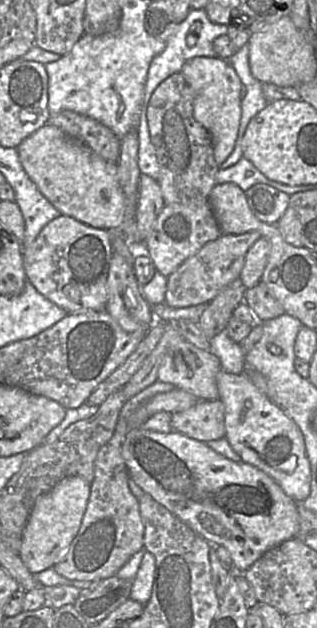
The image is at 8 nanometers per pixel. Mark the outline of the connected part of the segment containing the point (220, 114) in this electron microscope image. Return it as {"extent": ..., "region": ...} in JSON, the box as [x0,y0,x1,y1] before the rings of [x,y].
{"extent":[180,57,242,166],"region":[[[193,57],[183,64],[180,72],[194,92],[194,118],[211,135],[214,157],[221,166],[235,147],[241,118],[242,83],[228,60],[219,57]]]}

